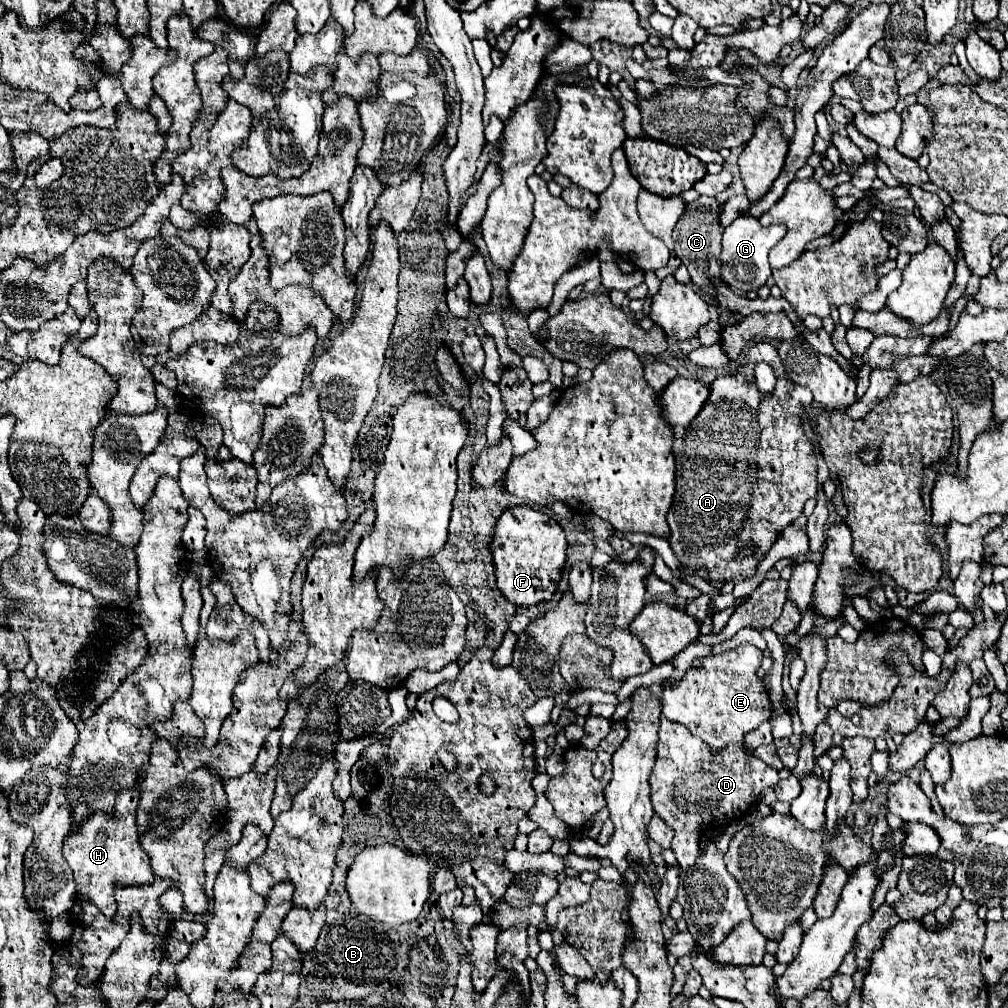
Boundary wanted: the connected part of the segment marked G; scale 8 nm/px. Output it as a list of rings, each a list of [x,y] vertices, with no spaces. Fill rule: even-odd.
[[[736,218],[722,238],[722,280],[736,292],[758,290],[766,284],[772,268],[768,264],[768,252],[784,238],[786,226],[762,226],[756,218]]]

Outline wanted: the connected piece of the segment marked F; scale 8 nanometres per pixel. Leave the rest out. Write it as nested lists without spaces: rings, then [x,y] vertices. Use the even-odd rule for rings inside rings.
[[[528,506],[508,508],[496,524],[496,536],[490,548],[496,564],[496,582],[506,600],[516,606],[532,606],[550,600],[566,564],[566,548],[564,530],[554,518]]]

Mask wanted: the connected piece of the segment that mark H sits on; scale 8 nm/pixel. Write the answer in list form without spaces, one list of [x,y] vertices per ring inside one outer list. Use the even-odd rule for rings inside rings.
[[[138,780],[132,788],[120,790],[114,802],[114,814],[94,812],[88,816],[82,826],[64,840],[64,858],[74,870],[76,892],[84,900],[94,902],[104,916],[114,916],[116,900],[114,890],[116,886],[134,886],[134,884],[148,884],[154,880],[150,868],[150,856],[144,852],[140,844],[140,834],[136,830],[136,808],[140,800],[140,786]]]

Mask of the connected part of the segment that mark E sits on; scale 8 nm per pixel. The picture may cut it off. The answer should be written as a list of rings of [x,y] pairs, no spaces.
[[[742,644],[742,652],[734,648],[718,656],[702,658],[702,668],[690,668],[678,684],[664,688],[662,716],[684,724],[692,736],[702,738],[712,748],[742,744],[748,732],[772,716],[772,704],[762,680],[756,676],[760,662],[762,652],[752,644]]]

